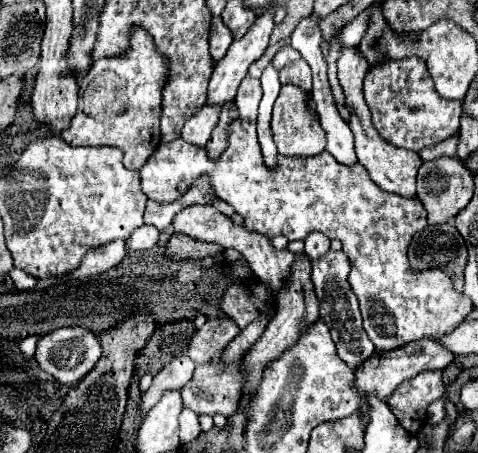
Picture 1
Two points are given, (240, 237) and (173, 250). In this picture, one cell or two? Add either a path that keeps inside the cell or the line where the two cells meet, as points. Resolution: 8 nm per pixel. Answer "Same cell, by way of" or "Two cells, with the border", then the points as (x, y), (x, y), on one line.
Two cells, with the border (175, 233), (182, 233), (191, 236), (192, 238), (203, 240), (204, 242), (220, 244), (220, 246), (224, 247), (225, 249)

